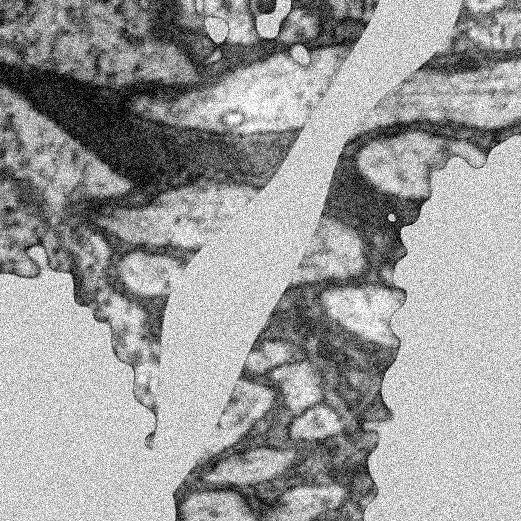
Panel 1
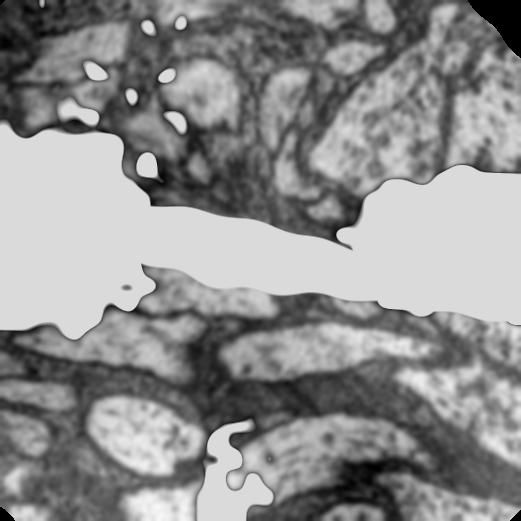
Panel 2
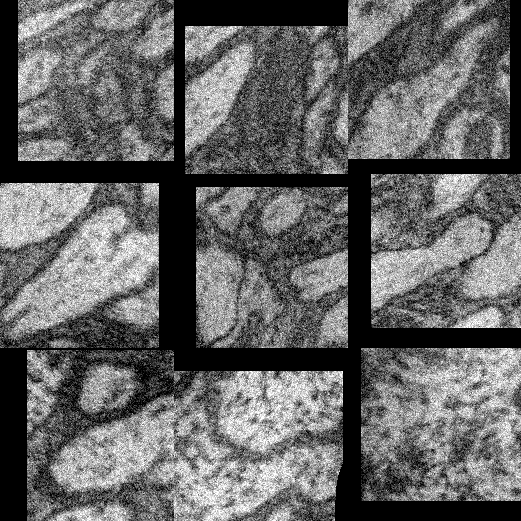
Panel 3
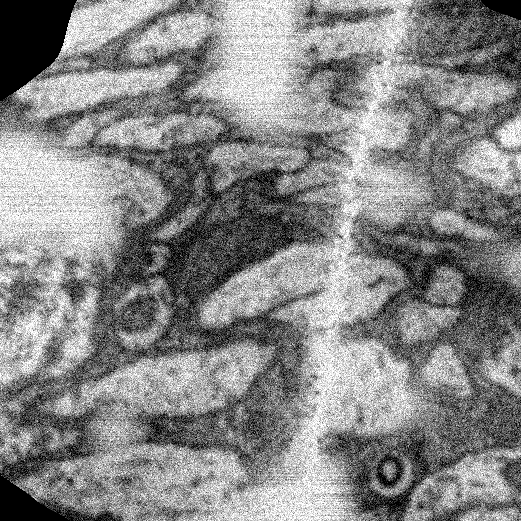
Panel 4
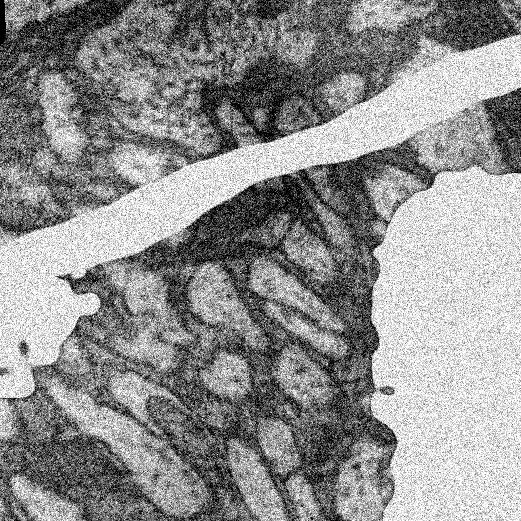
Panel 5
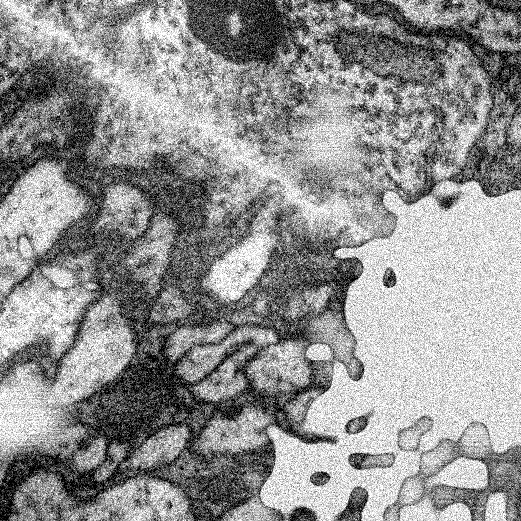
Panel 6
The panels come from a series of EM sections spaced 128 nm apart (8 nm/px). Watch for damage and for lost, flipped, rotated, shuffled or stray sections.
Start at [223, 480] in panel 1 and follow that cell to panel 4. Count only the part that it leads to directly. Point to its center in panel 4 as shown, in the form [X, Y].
[148, 133]

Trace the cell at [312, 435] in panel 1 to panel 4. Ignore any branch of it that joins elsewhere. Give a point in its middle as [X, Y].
[199, 129]

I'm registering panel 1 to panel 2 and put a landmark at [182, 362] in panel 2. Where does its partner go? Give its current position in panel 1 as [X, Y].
[358, 234]

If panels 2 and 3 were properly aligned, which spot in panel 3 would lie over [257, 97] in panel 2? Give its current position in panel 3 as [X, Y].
[297, 211]

